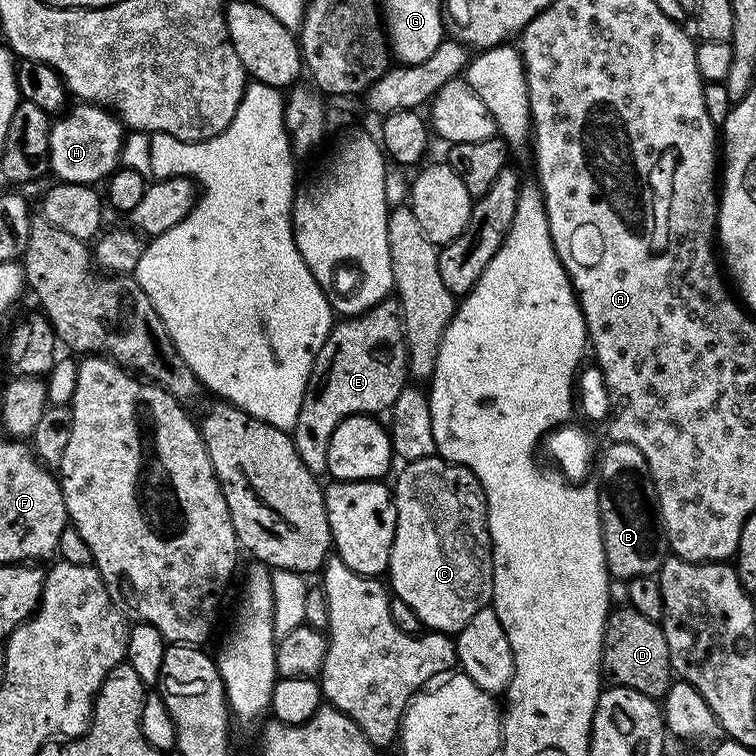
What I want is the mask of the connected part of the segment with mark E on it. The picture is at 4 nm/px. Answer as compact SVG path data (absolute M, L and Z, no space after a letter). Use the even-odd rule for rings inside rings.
M395 299L383 300L361 316L341 319L316 356L298 422L290 429L298 458L311 472L327 473L328 443L337 426L351 416L387 413L409 380L404 319Z

